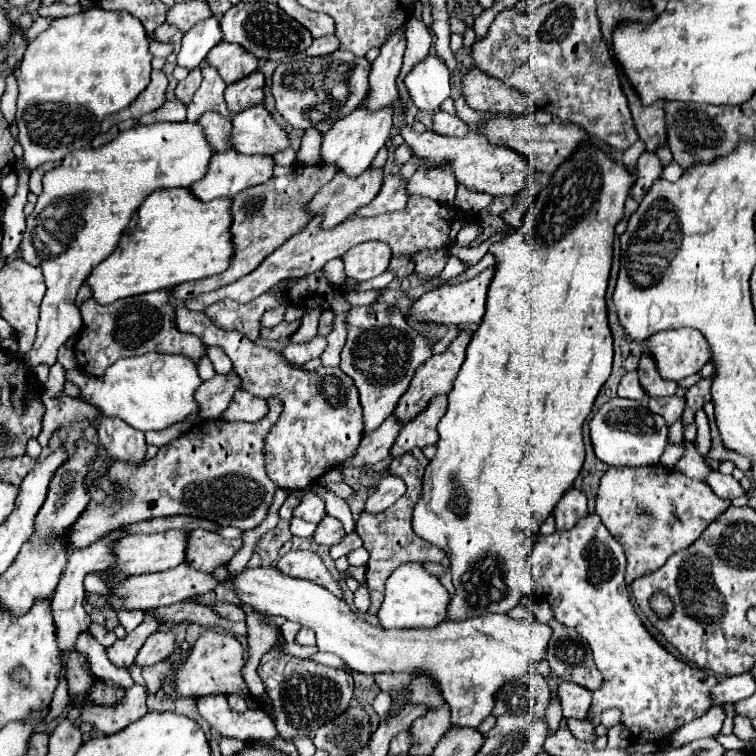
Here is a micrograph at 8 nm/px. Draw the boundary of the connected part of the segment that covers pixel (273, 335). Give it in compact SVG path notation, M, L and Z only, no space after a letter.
M280 322L278 326L274 328L260 328L260 338L264 340L282 340L282 338L288 338L292 336L296 330L298 330L300 322Z

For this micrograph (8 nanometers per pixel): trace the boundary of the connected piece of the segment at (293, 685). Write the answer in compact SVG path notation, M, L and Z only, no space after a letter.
M280 632L276 646L262 656L258 666L258 676L262 678L266 694L272 700L278 734L284 740L292 740L296 736L310 734L320 724L326 724L334 720L338 714L342 714L350 706L350 698L354 692L354 678L342 670L328 668L312 660L292 658L282 650L282 646L284 638Z

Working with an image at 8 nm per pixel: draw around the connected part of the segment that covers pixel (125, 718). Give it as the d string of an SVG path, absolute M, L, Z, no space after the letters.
M134 686L126 690L124 700L114 708L104 706L86 706L82 712L82 720L92 722L96 730L102 734L116 734L132 722L140 720L148 712L146 708L146 690L142 686Z

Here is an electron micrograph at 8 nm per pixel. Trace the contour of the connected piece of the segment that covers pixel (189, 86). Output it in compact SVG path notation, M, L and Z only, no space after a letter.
M196 68L196 70L192 70L182 82L178 82L178 86L174 88L176 100L180 100L182 104L188 106L194 96L194 92L196 92L196 88L200 86L200 82L202 82L202 74L200 74L200 68Z

